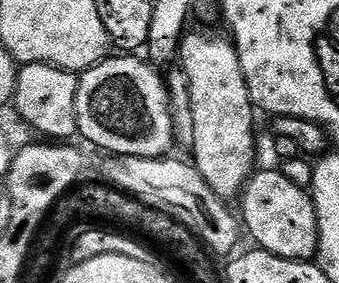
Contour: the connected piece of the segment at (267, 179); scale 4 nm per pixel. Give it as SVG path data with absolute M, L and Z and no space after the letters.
M257 169L244 186L239 202L243 229L247 237L249 234L256 241L253 243L259 249L295 262L311 262L315 259L318 216L309 191L298 188L298 184L290 184L279 169Z

